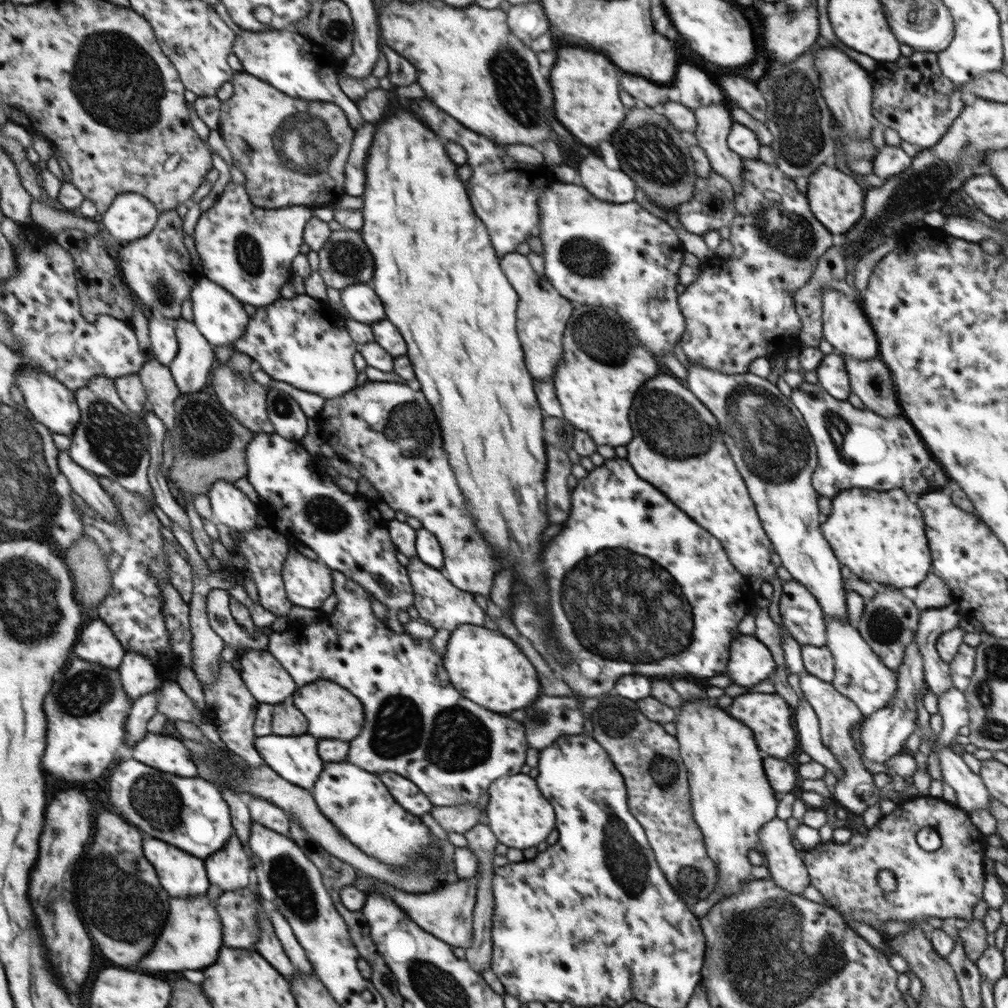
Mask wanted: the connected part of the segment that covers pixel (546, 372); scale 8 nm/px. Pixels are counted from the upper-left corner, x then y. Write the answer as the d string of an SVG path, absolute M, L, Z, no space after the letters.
M514 251L502 256L499 262L502 272L506 272L506 278L510 280L519 296L519 301L517 302L518 337L523 349L526 366L528 366L527 369L530 370L530 374L534 380L538 378L538 381L552 382L554 380L556 364L562 358L562 336L564 336L564 330L568 319L571 317L574 304L567 298L564 298L545 276L534 273L529 258L526 255Z

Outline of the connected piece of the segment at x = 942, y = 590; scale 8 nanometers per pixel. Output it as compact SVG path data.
M932 571L918 584L916 590L916 598L913 601L920 611L944 608L953 602L953 592L942 577L936 576Z

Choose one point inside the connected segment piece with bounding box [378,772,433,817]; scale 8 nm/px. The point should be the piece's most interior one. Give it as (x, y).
(405, 792)

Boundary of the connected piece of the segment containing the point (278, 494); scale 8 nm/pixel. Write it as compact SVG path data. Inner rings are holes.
M276 433L254 434L252 442L248 444L248 471L245 478L254 487L259 506L269 526L284 535L291 543L306 545L314 550L319 556L318 560L328 568L340 571L345 577L350 577L361 584L362 588L373 594L388 608L388 619L384 620L387 627L393 633L404 633L404 625L396 616L400 610L407 611L413 605L414 591L406 566L400 565L396 559L397 548L392 546L390 540L382 542L370 536L370 530L379 523L387 528L385 521L374 519L374 516L379 516L378 510L374 509L374 503L358 492L350 494L342 491L326 472L319 455L314 455L304 448L300 441L291 441Z

